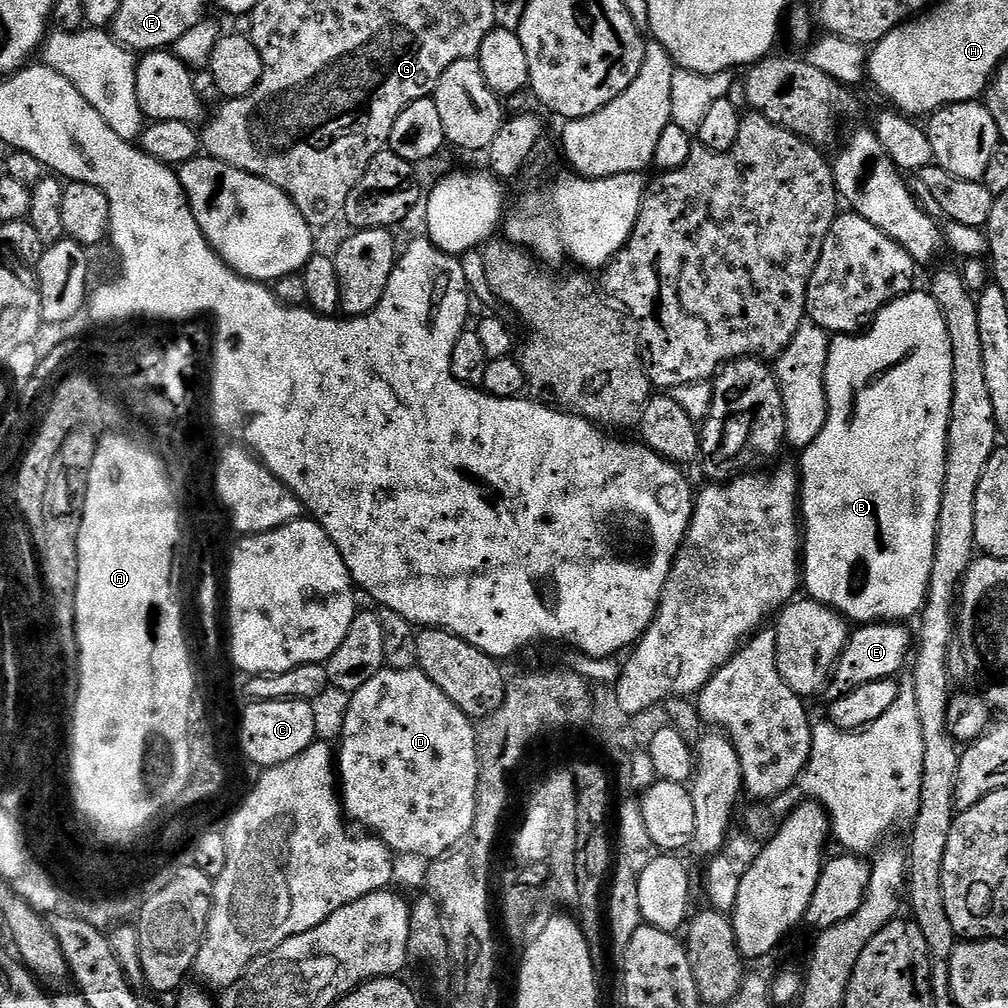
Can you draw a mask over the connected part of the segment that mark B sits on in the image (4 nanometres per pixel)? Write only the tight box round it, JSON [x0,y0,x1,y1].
[798,290,952,625]

